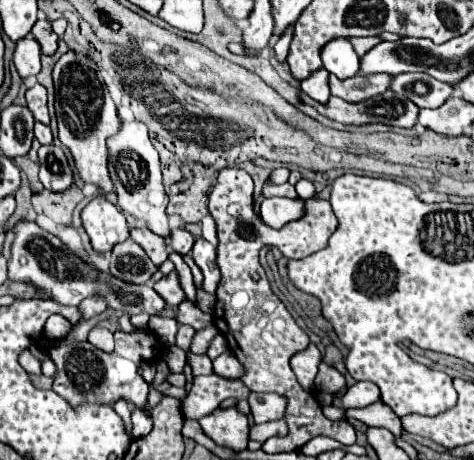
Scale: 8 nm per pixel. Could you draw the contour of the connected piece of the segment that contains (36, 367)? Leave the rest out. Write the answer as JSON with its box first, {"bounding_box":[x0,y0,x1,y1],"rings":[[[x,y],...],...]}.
{"bounding_box":[18,348,40,374],"rings":[[[26,348],[26,350],[18,356],[18,362],[20,362],[20,366],[22,366],[28,374],[40,374],[40,360],[32,356],[30,348]]]}

